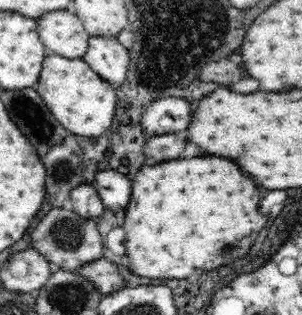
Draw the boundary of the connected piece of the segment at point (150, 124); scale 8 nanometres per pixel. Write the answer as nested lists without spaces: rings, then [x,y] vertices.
[[[160,98],[146,106],[142,114],[142,128],[144,132],[153,135],[170,134],[186,130],[190,122],[190,108],[188,100],[182,98]]]

